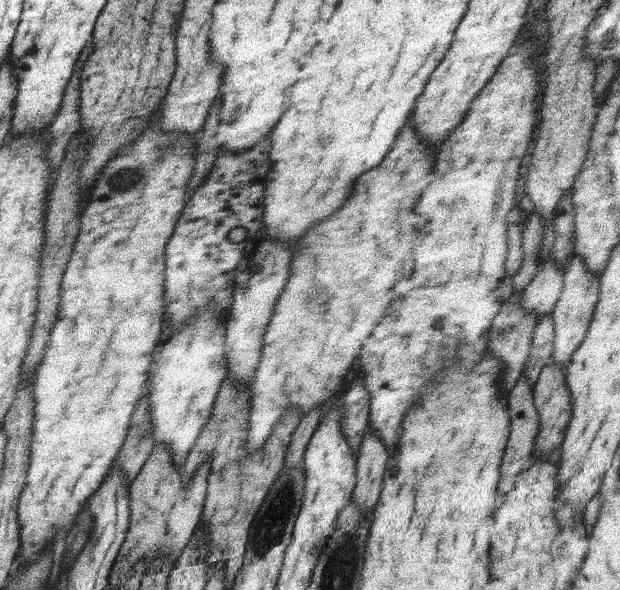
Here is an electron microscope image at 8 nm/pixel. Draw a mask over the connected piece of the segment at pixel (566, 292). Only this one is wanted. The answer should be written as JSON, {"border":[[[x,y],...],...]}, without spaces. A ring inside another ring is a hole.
{"border":[[[580,255],[573,256],[564,269],[563,289],[558,302],[556,302],[551,312],[555,337],[550,360],[550,362],[558,363],[562,366],[566,366],[570,362],[575,350],[583,344],[588,328],[591,326],[591,321],[594,320],[594,312],[601,294],[599,276],[596,276],[588,268],[585,260]]]}

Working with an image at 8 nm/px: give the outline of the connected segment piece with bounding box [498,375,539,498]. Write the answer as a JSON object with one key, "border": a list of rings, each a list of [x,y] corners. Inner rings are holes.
{"border":[[[526,375],[521,376],[515,387],[509,390],[507,401],[511,416],[510,435],[508,435],[505,449],[506,456],[504,456],[504,462],[500,466],[500,486],[498,486],[500,490],[498,490],[498,498],[504,496],[508,490],[512,490],[516,476],[523,472],[524,467],[527,466],[527,462],[532,458],[536,435],[538,435],[539,416],[534,404],[533,389],[531,389]]]}

